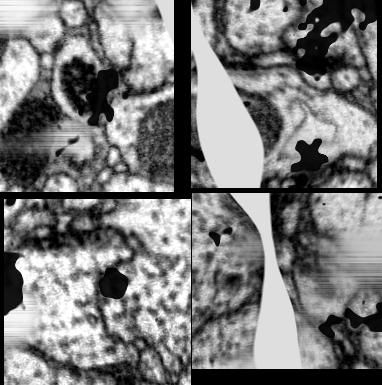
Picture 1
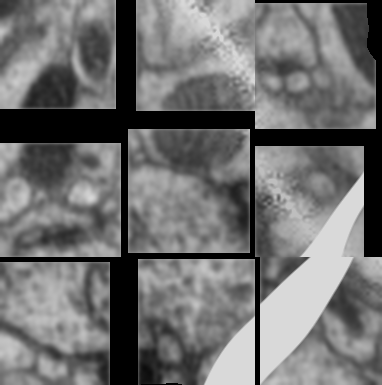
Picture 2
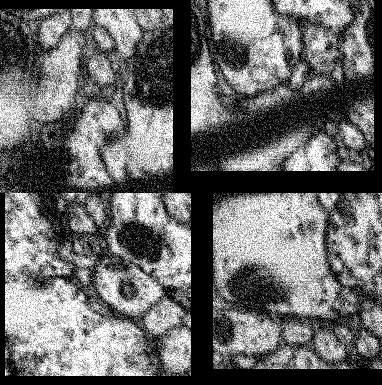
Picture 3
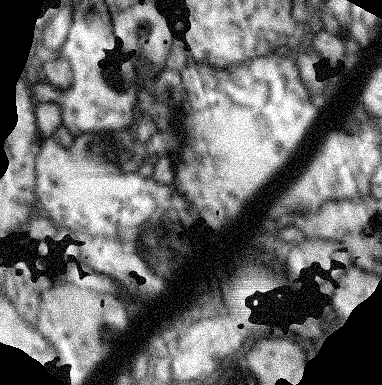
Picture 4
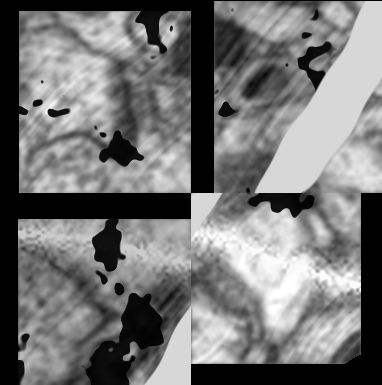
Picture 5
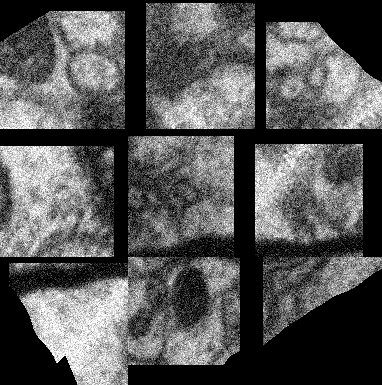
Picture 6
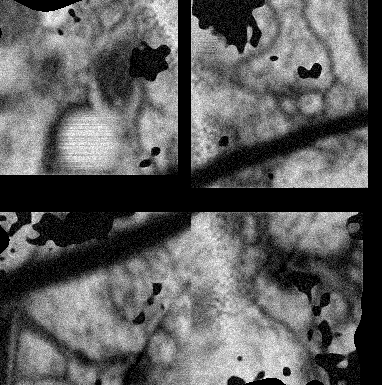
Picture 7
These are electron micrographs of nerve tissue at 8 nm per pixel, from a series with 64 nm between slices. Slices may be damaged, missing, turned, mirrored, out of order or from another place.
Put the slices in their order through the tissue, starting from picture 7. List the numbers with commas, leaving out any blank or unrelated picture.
7, 2, 1, 5, 4, 3, 6

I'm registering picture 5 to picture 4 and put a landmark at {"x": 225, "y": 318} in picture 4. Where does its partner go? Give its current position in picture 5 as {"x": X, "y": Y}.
{"x": 248, "y": 27}

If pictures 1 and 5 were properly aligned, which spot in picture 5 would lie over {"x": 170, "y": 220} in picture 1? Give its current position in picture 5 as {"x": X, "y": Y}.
{"x": 154, "y": 181}

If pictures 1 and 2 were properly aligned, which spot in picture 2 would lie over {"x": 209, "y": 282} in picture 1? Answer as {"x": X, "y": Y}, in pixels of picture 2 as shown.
{"x": 221, "y": 290}

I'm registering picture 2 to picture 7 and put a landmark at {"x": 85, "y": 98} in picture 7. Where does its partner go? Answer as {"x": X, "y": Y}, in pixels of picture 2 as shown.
{"x": 67, "y": 60}

